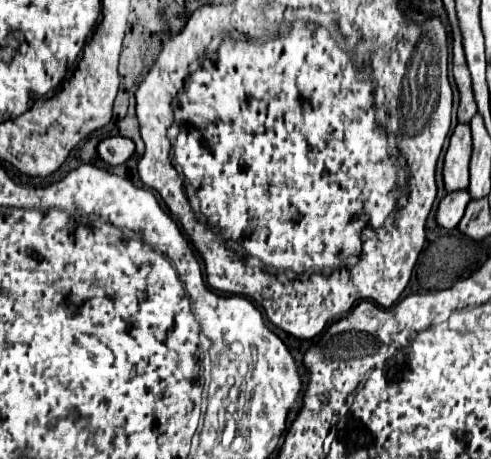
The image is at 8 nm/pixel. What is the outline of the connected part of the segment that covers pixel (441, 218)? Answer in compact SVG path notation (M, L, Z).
M459 190L459 192L453 192L453 194L447 194L441 202L439 202L439 208L437 208L437 224L441 224L441 228L445 230L453 230L459 220L463 218L463 212L465 212L465 206L469 202L469 194L467 190Z

